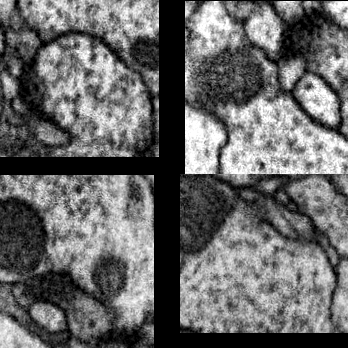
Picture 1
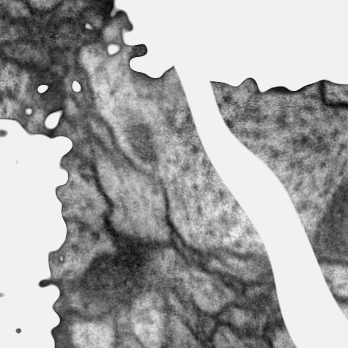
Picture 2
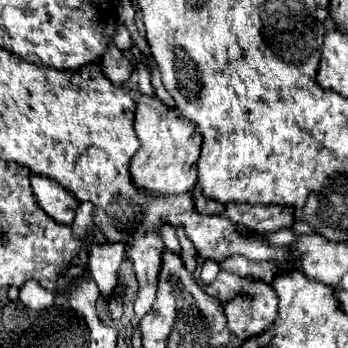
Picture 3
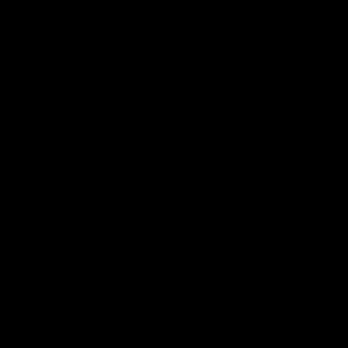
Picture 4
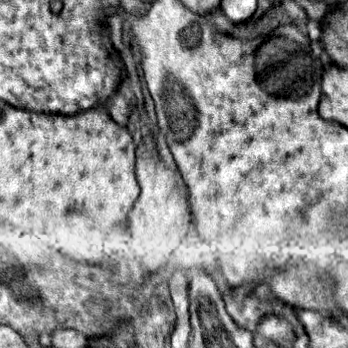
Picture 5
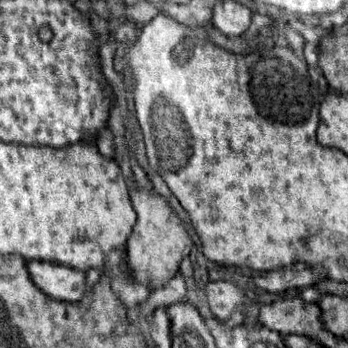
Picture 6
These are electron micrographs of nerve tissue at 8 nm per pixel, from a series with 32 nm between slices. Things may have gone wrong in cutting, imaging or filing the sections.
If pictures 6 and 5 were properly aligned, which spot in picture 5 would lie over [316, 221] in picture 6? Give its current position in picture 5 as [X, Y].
[313, 190]

